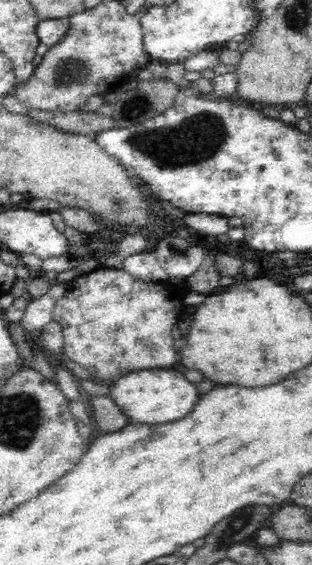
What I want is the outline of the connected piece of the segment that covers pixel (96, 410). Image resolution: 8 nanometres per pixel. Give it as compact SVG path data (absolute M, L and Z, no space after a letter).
M89 396L98 432L116 432L131 423L125 412L110 396Z

